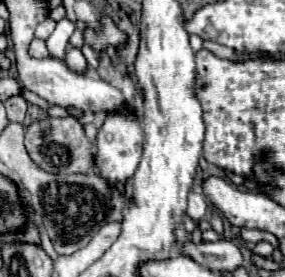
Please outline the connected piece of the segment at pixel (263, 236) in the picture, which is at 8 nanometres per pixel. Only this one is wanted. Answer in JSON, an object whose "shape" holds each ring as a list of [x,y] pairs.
{"shape":[[[241,228],[241,238],[247,240],[247,242],[253,242],[253,244],[257,244],[257,242],[261,242],[261,240],[269,242],[267,232],[263,232],[263,230],[247,230],[247,228]]]}

